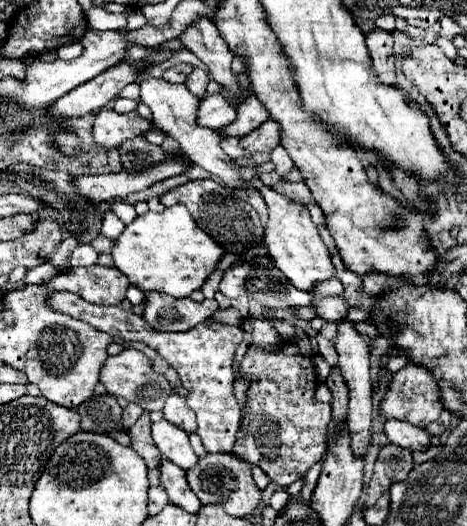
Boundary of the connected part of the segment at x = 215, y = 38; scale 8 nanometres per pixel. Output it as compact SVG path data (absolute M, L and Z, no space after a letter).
M198 19L180 35L180 41L208 67L210 77L220 85L220 89L230 93L230 99L242 101L238 75L230 69L234 55L212 21Z

